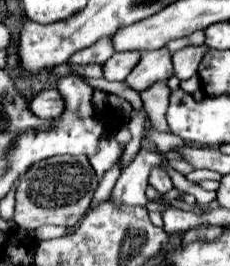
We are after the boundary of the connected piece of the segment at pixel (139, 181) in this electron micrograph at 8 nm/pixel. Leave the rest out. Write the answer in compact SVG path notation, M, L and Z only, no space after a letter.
M139 149L135 161L117 179L117 185L113 189L113 201L115 201L115 205L127 205L127 207L141 205L141 207L147 207L147 203L151 201L145 195L147 177L149 177L151 167L159 165L161 159L184 160L175 151L159 154L145 151L145 149Z

